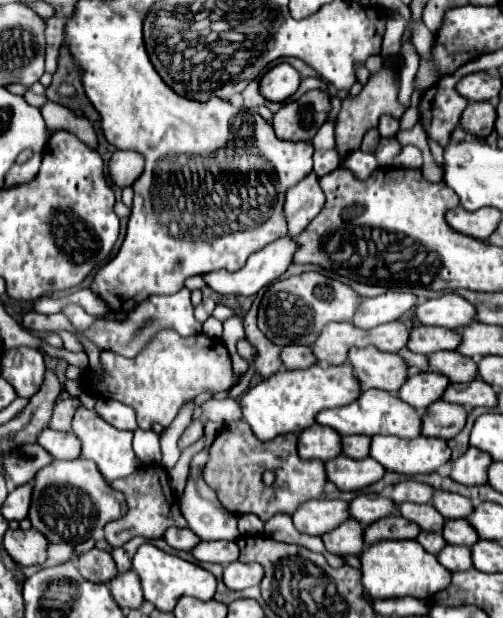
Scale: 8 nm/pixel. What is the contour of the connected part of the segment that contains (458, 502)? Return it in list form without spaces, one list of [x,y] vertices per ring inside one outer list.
[[[434,491],[434,497],[430,501],[446,519],[466,519],[468,513],[472,513],[474,505],[468,497],[462,497],[458,493],[448,491]]]

